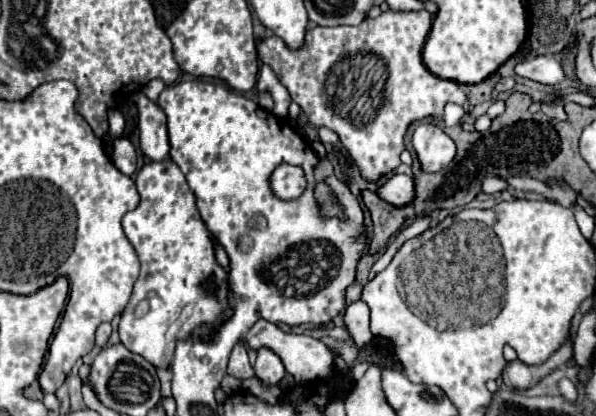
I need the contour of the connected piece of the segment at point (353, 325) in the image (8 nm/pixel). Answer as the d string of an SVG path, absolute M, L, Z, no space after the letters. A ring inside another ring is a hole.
M357 300L357 302L347 306L345 326L347 326L347 332L353 336L353 340L359 348L373 344L375 336L369 330L369 306L363 300Z

